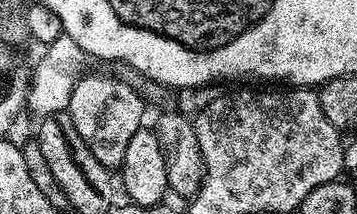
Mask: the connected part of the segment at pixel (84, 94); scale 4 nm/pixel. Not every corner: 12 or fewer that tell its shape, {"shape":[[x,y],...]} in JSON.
{"shape":[[103,74],[78,77],[67,113],[113,172],[143,128],[145,102]]}

